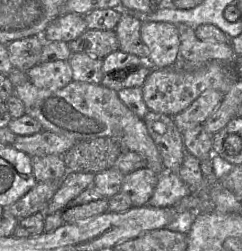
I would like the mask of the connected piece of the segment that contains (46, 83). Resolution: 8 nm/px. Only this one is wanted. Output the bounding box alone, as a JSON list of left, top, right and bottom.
[26,60,73,89]

